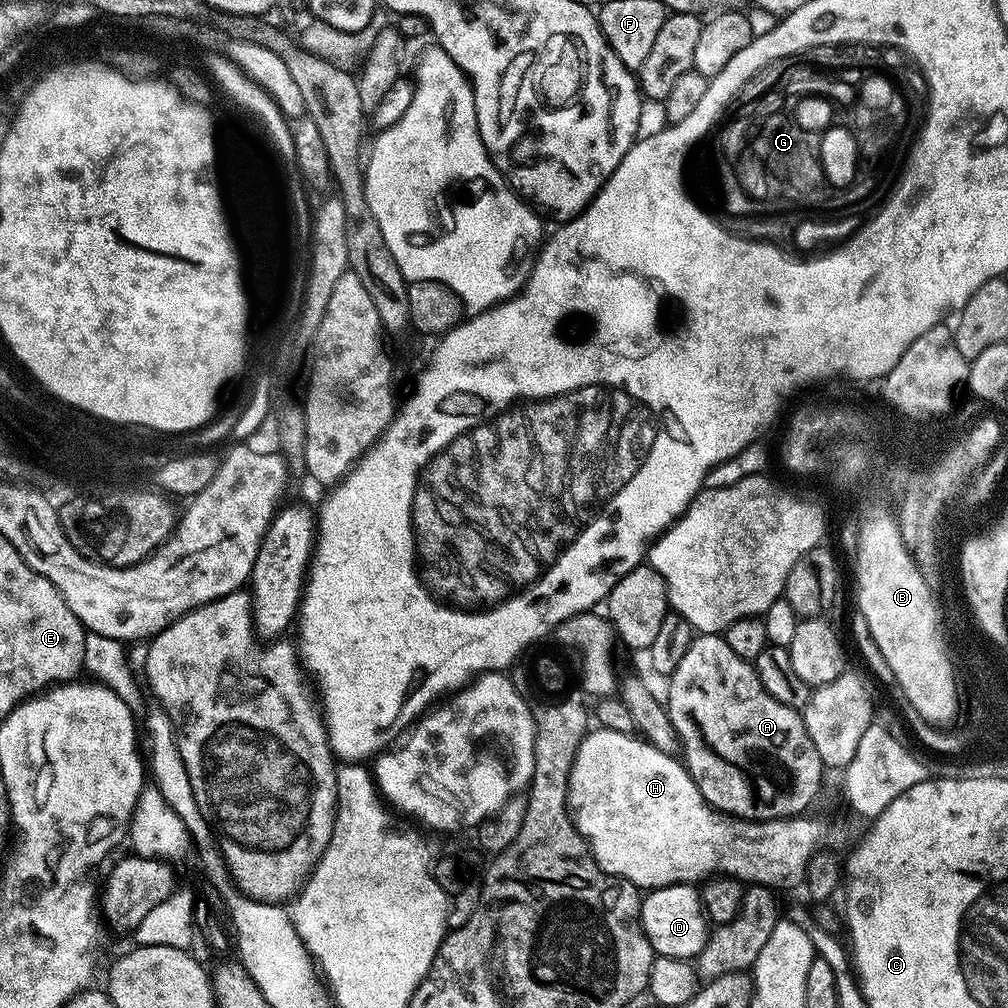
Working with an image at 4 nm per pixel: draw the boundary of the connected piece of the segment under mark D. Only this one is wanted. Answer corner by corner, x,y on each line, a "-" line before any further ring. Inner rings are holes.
671,884
651,889
640,901
640,921
656,956
691,961
700,955
710,935
710,921
704,915
699,891
691,884

